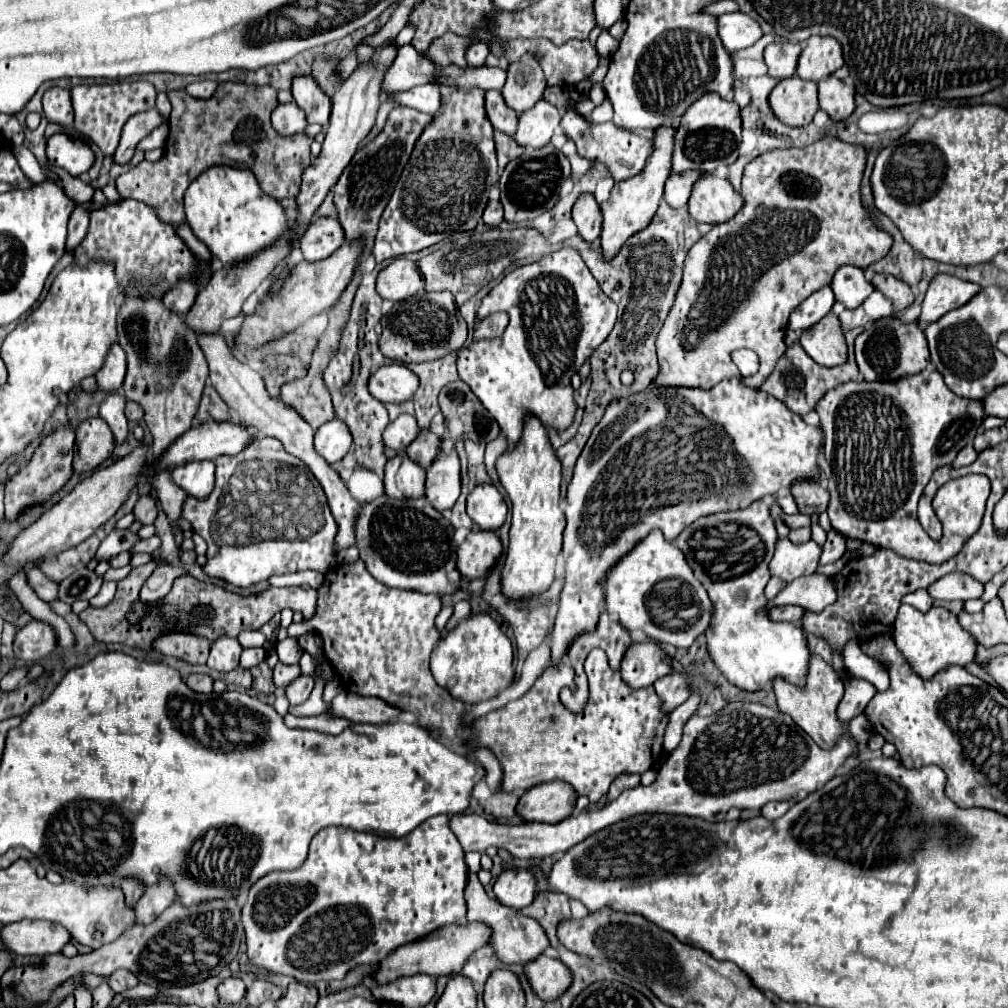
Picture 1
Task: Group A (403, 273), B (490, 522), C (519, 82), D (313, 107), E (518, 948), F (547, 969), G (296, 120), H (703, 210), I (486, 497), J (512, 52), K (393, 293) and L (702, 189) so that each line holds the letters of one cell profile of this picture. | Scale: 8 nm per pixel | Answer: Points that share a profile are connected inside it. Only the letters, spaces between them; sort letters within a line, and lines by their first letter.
A K
B I
C
D
E
F
G
H L
J

